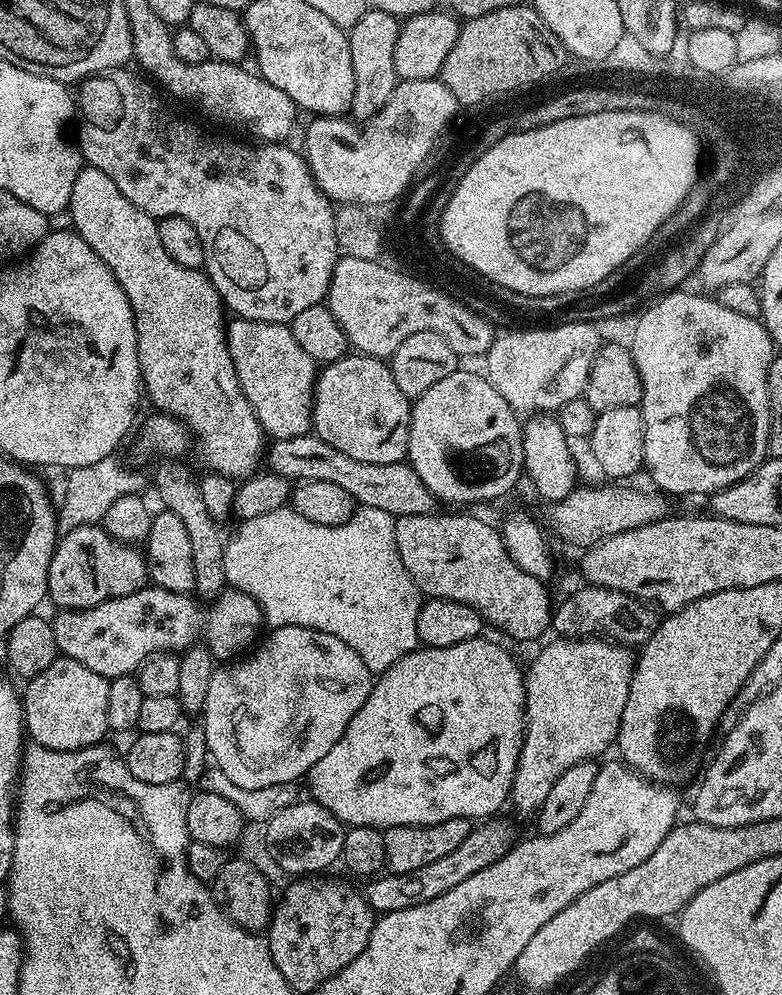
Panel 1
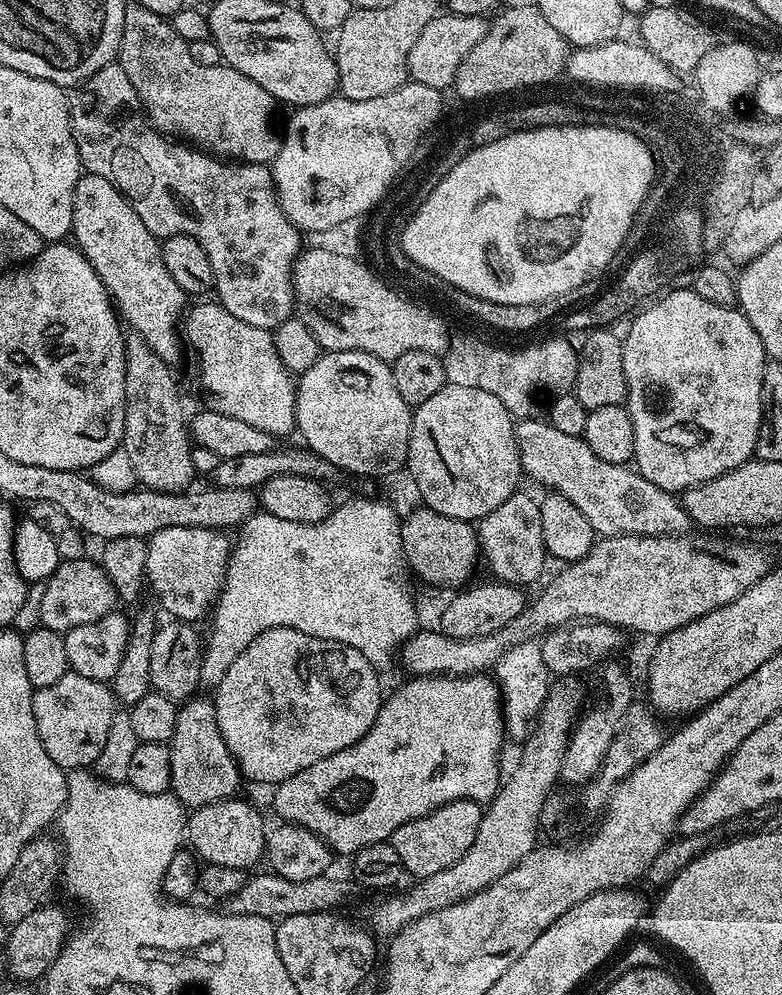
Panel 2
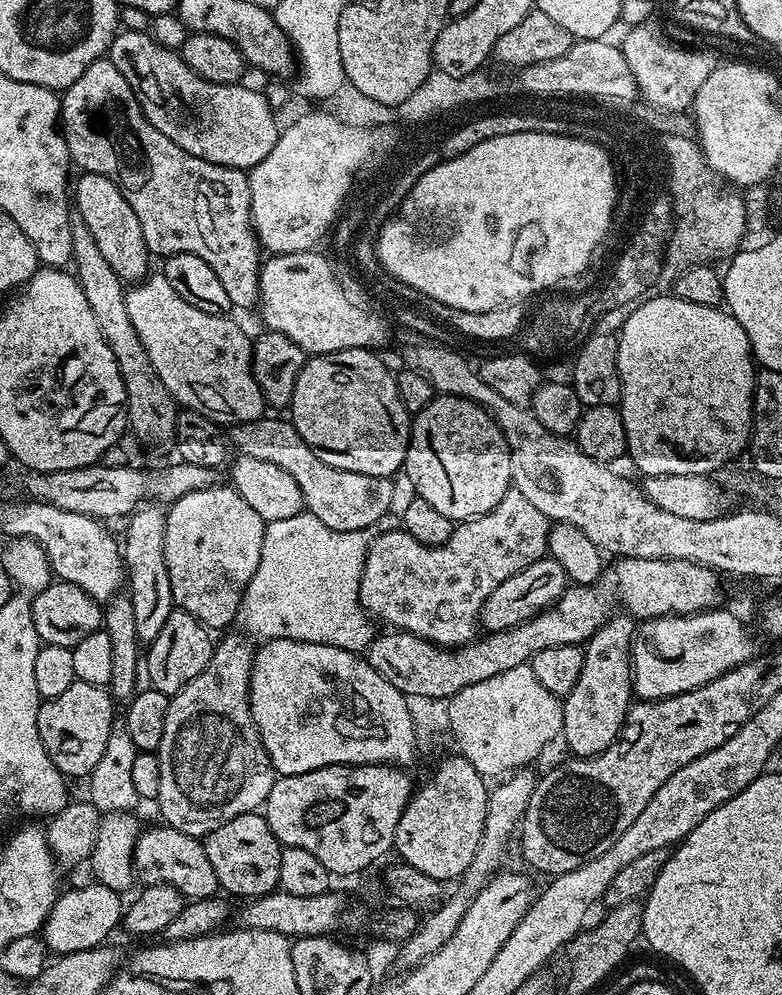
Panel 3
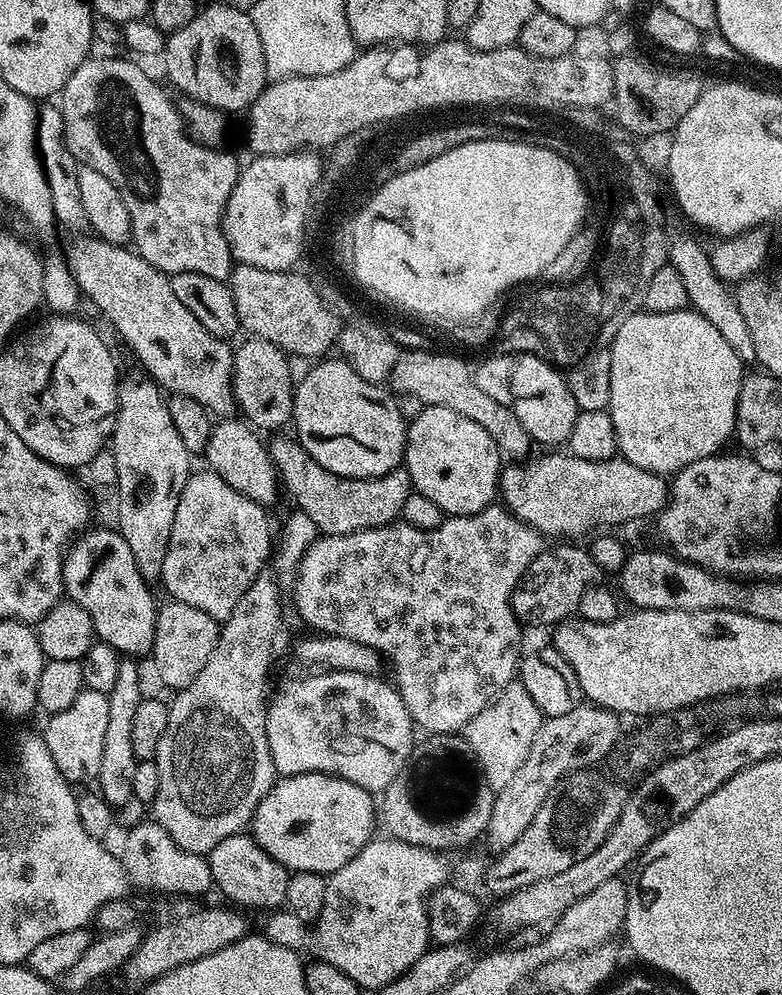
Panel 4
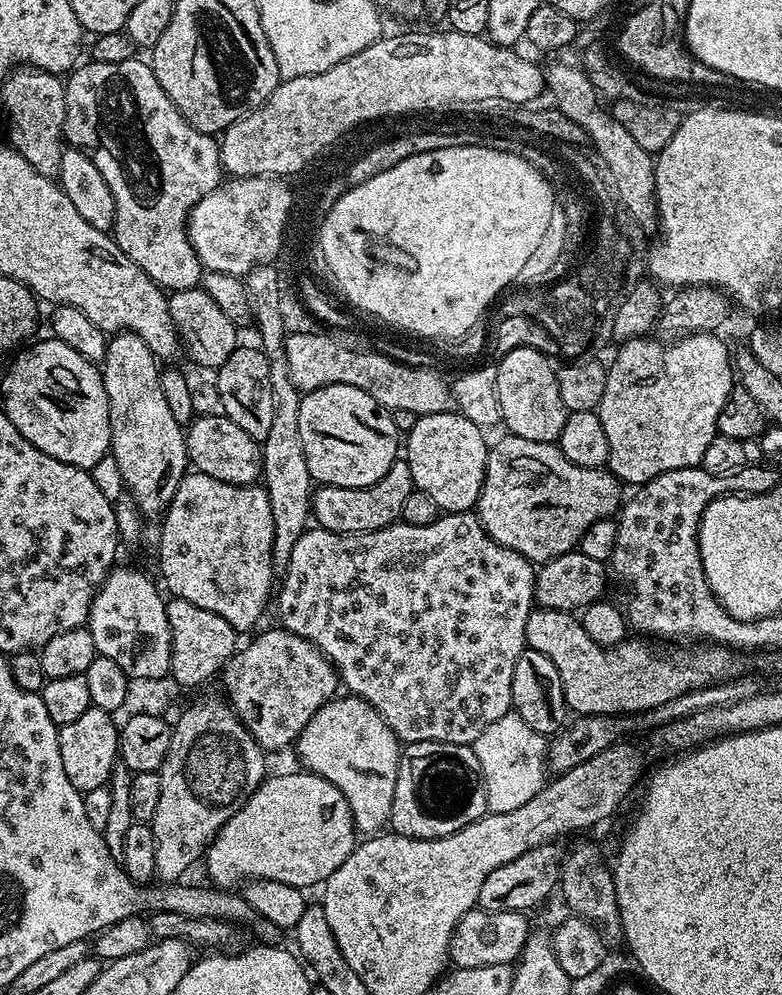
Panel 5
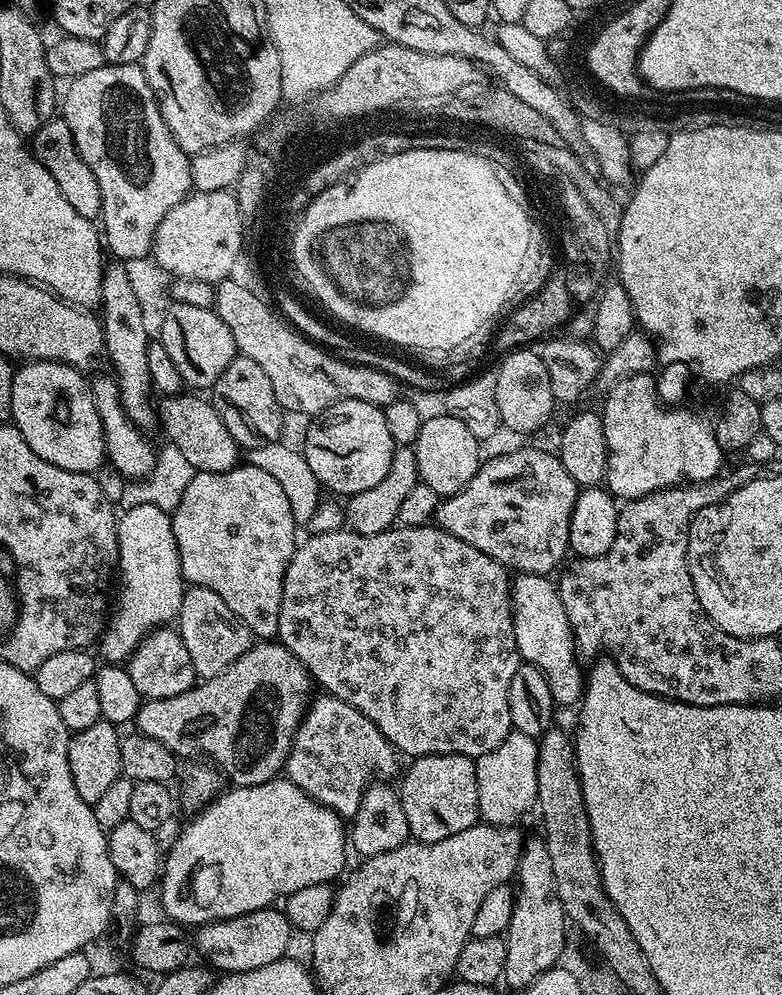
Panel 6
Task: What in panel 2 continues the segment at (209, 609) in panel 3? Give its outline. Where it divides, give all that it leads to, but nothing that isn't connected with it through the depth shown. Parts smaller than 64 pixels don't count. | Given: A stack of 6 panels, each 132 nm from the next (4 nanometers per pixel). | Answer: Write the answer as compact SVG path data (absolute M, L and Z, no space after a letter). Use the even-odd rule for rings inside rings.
M166 526L166 530L147 537L146 584L171 619L197 622L209 615L224 586L228 559L232 557L233 541L228 536L227 531L218 528Z

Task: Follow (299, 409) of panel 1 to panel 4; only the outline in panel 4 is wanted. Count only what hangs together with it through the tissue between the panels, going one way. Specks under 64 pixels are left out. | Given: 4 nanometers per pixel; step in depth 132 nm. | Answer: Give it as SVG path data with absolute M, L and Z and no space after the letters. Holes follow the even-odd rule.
M84 234L66 251L68 267L81 293L92 299L92 304L116 327L116 332L132 347L134 355L140 359L145 373L160 385L165 393L173 396L194 398L216 418L228 418L236 408L232 393L233 345L225 337L215 336L174 298L174 286L165 273L159 272L150 262L146 262L131 247L111 244L92 234Z

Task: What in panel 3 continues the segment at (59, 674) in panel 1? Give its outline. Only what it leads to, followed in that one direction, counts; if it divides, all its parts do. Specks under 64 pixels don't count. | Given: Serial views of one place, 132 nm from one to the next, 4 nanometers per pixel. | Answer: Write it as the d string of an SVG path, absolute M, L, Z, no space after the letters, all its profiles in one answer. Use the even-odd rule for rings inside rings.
M77 679L63 694L58 694L58 698L50 698L41 703L36 715L38 734L42 738L42 746L46 746L46 754L50 754L54 766L58 766L64 777L88 778L101 761L114 723L112 707L114 701L111 691L99 684Z

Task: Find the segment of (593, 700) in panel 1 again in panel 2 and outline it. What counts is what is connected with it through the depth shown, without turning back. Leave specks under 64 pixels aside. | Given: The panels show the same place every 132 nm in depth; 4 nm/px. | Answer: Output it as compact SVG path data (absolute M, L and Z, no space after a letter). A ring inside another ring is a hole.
M560 678L548 689L540 716L530 735L523 741L524 753L520 756L520 765L513 770L509 780L507 777L503 781L500 791L484 808L484 817L478 826L478 834L474 834L470 850L466 850L466 854L462 854L454 866L423 877L405 892L385 895L388 896L385 900L378 901L369 910L366 924L377 937L397 936L410 922L478 894L478 890L490 886L490 882L498 882L506 870L514 870L514 866L518 866L518 862L522 862L522 858L526 858L526 854L537 847L536 835L541 835L542 832L542 806L557 787L568 738L586 704L584 684L580 680L583 679ZM396 894L397 896L392 896Z

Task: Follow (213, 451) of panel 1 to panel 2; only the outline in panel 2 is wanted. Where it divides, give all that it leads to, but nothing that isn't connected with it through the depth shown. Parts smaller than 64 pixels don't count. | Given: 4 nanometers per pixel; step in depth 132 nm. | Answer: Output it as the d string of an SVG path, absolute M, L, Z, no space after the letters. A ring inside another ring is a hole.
M93 172L81 175L78 186L74 186L71 235L80 253L87 258L90 266L94 266L123 321L132 326L131 331L145 340L154 354L163 360L175 362L180 356L180 344L182 348L178 325L186 312L186 293L182 286L178 286L178 282L174 282L174 278L170 278L170 270L166 270L166 262L162 262L161 241L150 234L150 230L146 230L132 203L115 186L106 182L106 178Z

